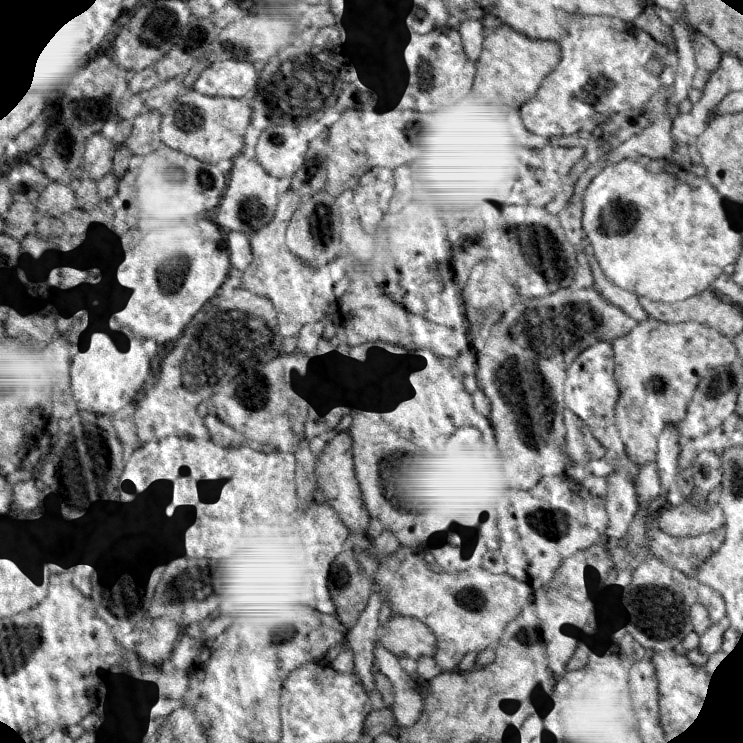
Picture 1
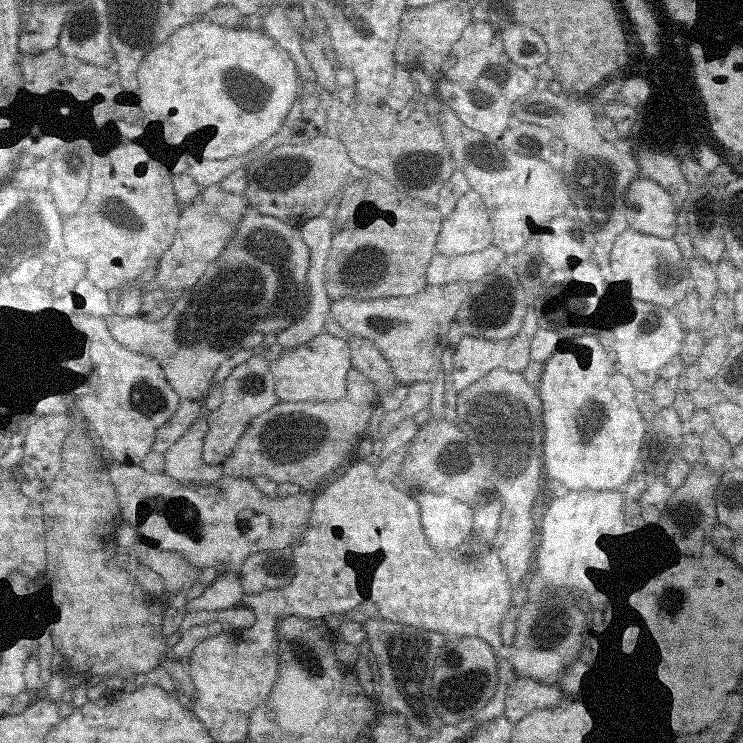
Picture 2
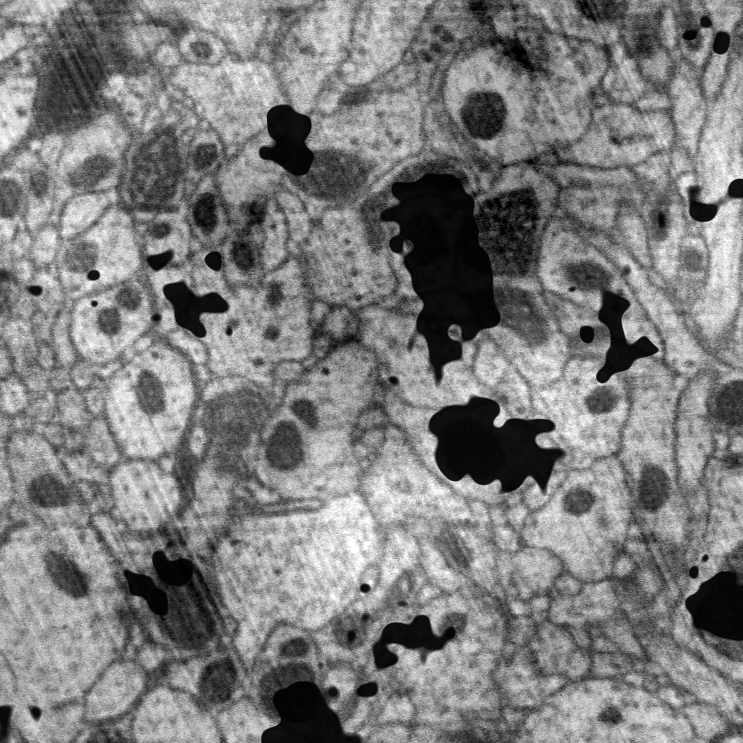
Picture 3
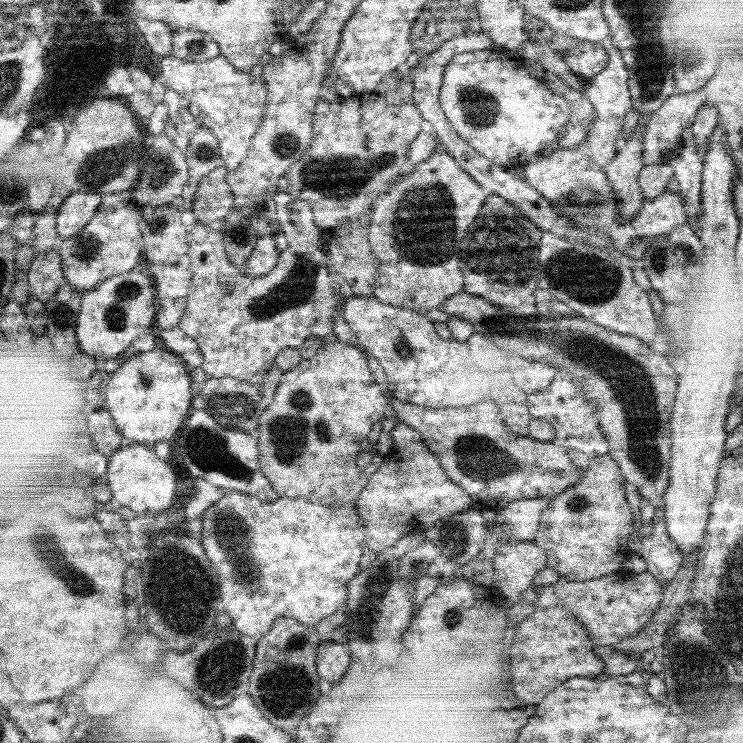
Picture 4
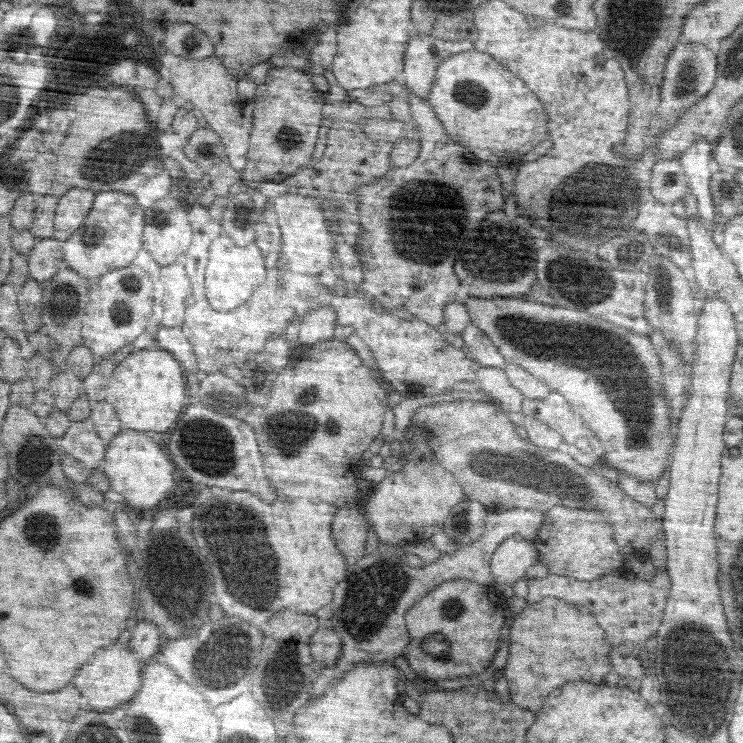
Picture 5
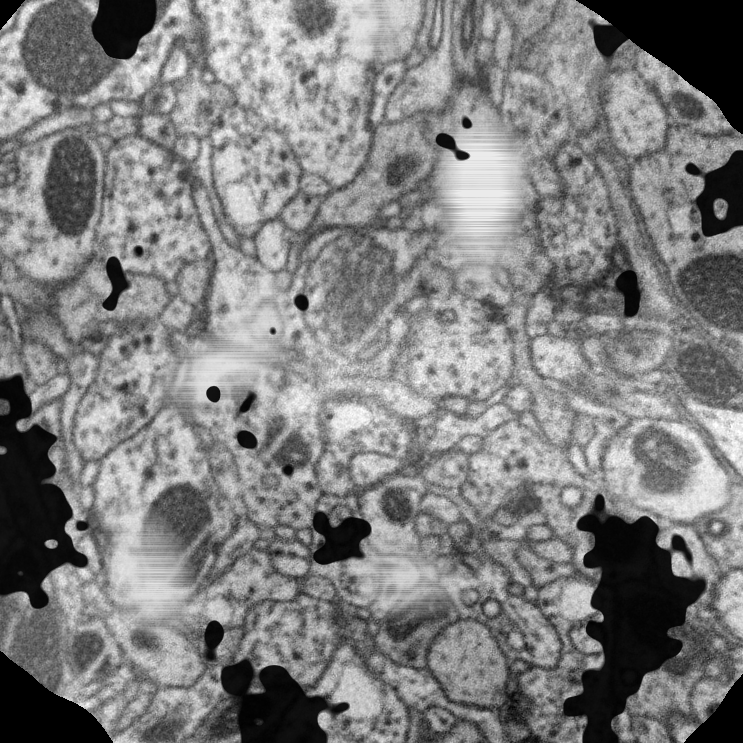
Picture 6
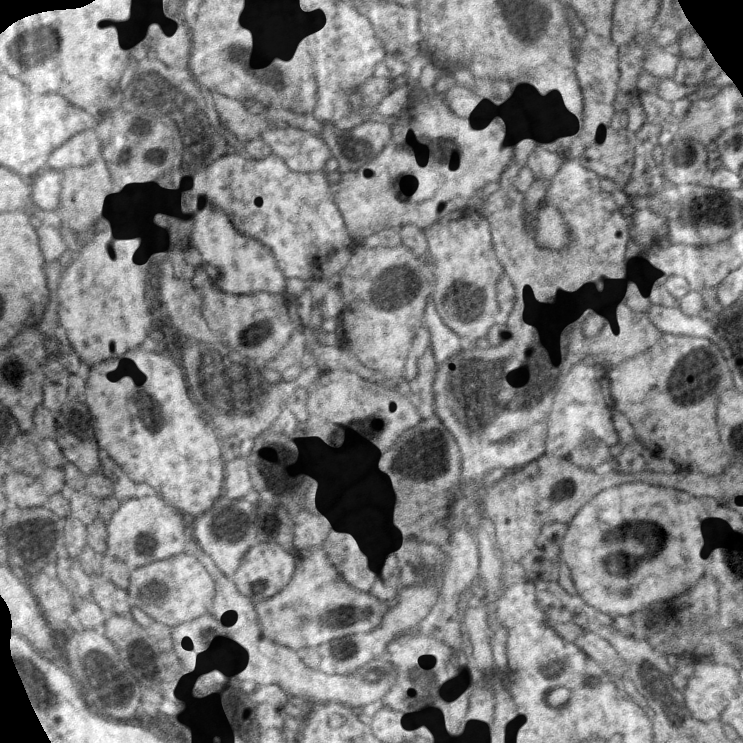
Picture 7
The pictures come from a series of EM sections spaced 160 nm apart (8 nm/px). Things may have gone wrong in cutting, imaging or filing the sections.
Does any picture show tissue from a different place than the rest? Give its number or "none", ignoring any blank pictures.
6

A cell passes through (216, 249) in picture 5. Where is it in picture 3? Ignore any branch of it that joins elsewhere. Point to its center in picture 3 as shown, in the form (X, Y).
(273, 253)

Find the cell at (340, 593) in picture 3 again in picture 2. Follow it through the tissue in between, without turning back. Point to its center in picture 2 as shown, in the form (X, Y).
(365, 543)

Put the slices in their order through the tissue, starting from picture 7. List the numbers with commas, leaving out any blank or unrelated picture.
7, 2, 1, 3, 4, 5

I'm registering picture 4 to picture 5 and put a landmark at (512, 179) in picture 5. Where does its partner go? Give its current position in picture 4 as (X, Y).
(512, 179)

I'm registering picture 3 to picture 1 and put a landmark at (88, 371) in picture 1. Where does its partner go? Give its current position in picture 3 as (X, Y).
(137, 531)

